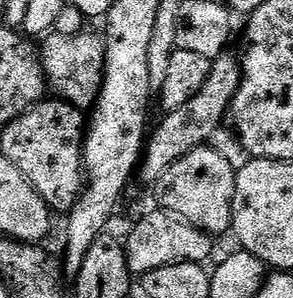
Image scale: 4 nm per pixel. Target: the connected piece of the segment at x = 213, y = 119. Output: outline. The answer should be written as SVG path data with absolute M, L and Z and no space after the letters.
M230 54L216 56L211 73L207 81L201 86L198 93L185 106L166 113L159 125L150 129L145 140L145 151L141 156L141 172L150 178L162 176L169 166L176 164L185 154L189 154L195 148L202 148L208 143L210 135L224 123L227 110L231 107L231 97L239 88L241 68L238 61Z

